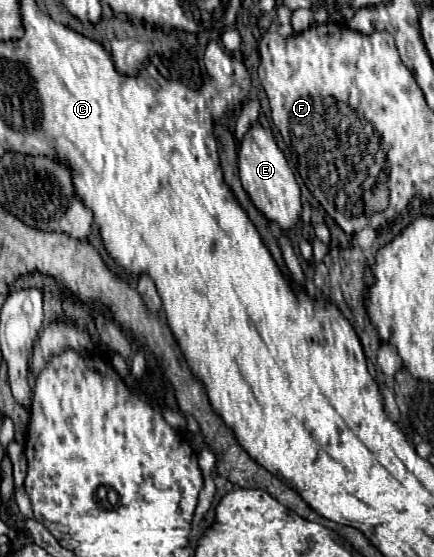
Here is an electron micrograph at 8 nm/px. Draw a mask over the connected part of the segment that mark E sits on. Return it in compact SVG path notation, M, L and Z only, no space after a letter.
M252 125L246 135L240 141L238 149L238 169L240 169L240 181L254 205L266 215L266 219L278 223L284 231L292 229L300 217L300 187L294 179L294 173L290 171L284 153L278 149L274 137L270 131L266 131L262 125Z

